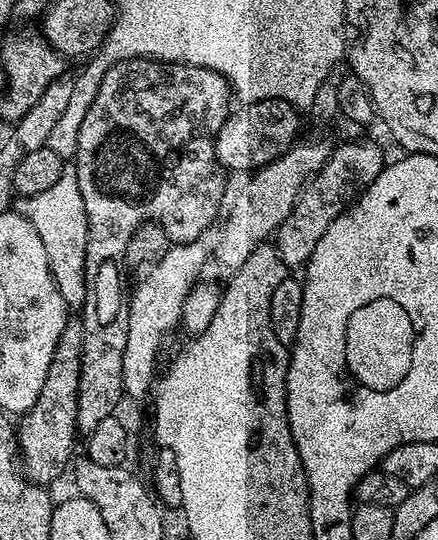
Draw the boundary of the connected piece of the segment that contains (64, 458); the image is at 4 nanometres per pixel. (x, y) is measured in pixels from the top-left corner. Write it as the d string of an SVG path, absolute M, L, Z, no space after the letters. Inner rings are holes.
M69 320L55 346L46 382L31 409L17 424L18 455L24 476L32 483L52 485L52 482L73 462L72 446L76 443L77 391L81 377L83 327L81 320ZM72 459L72 460L71 460Z

